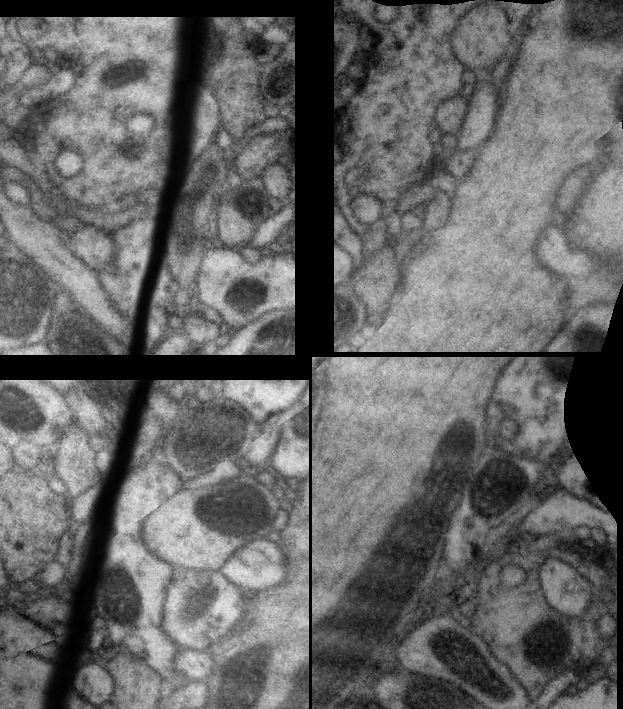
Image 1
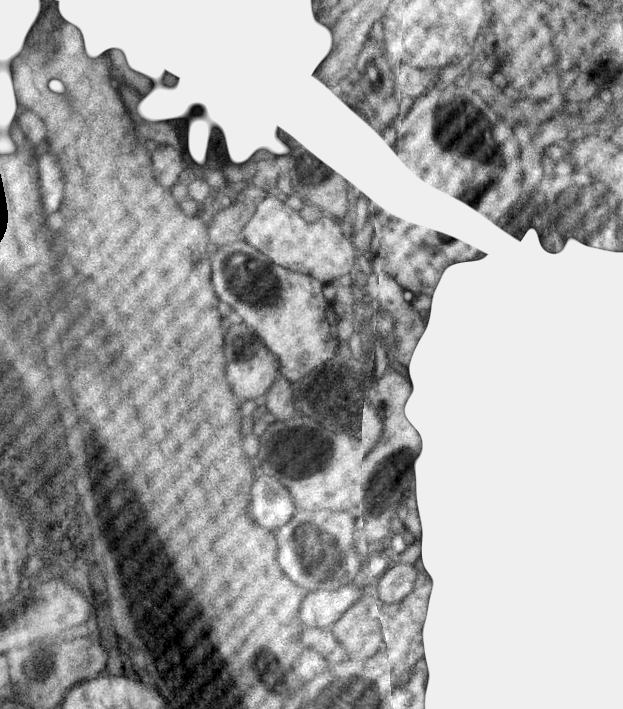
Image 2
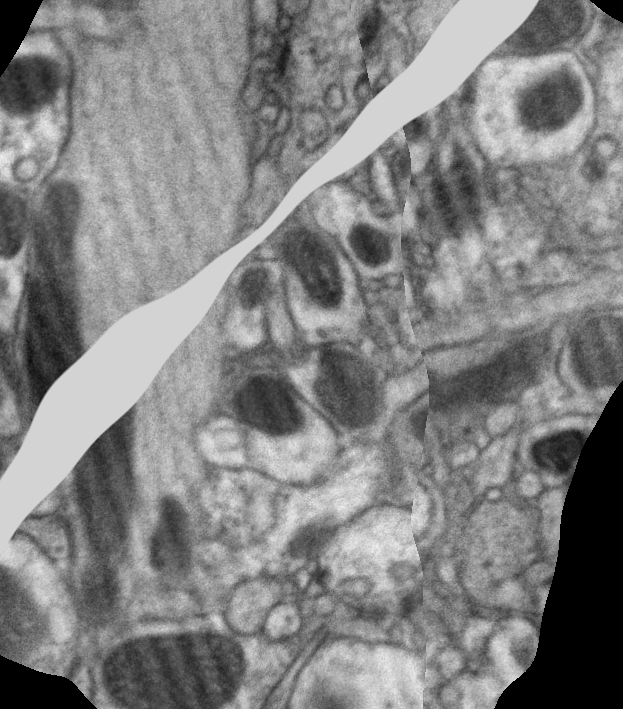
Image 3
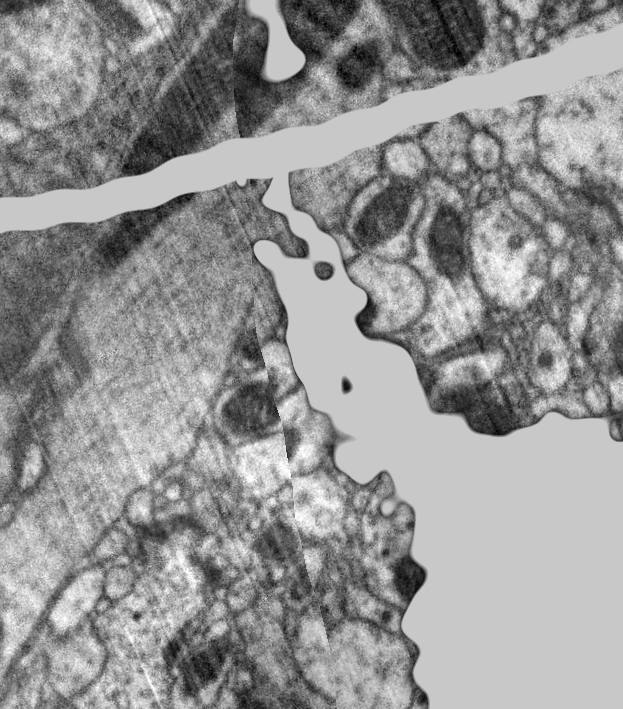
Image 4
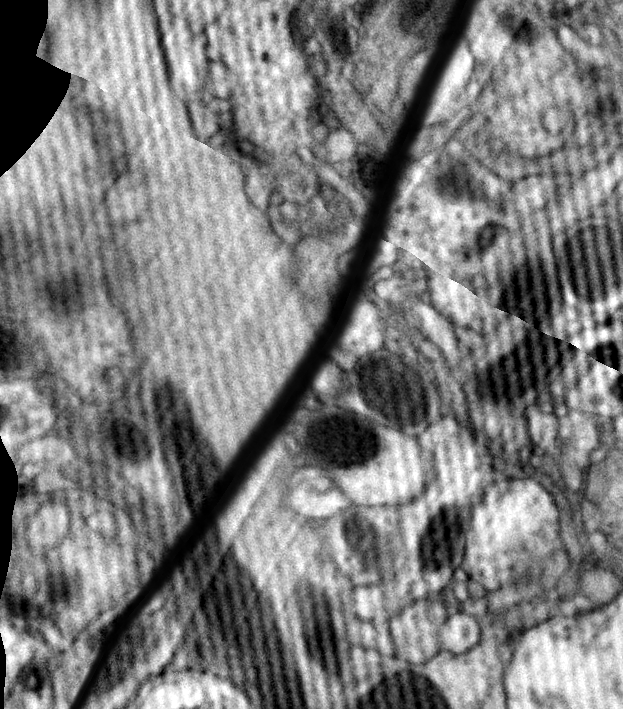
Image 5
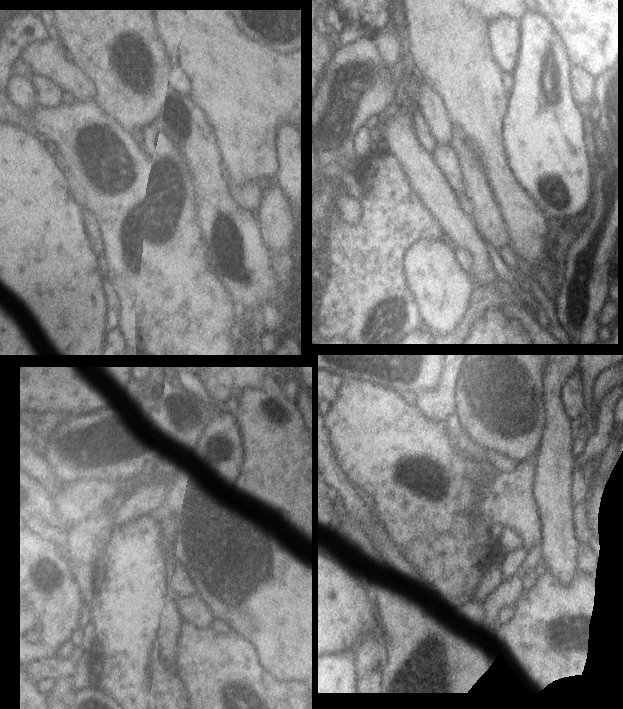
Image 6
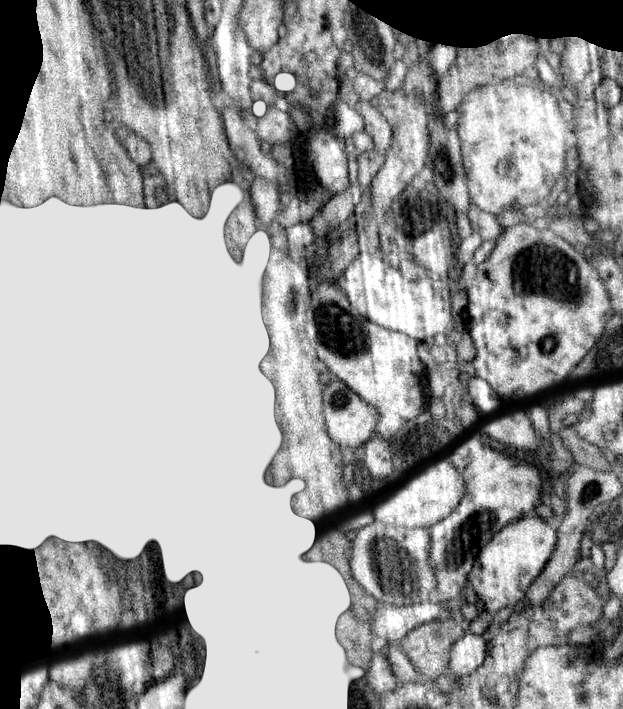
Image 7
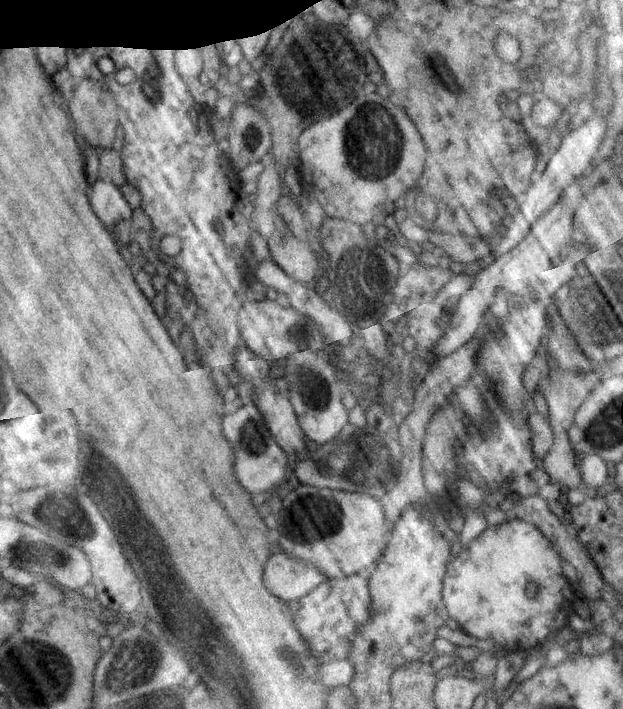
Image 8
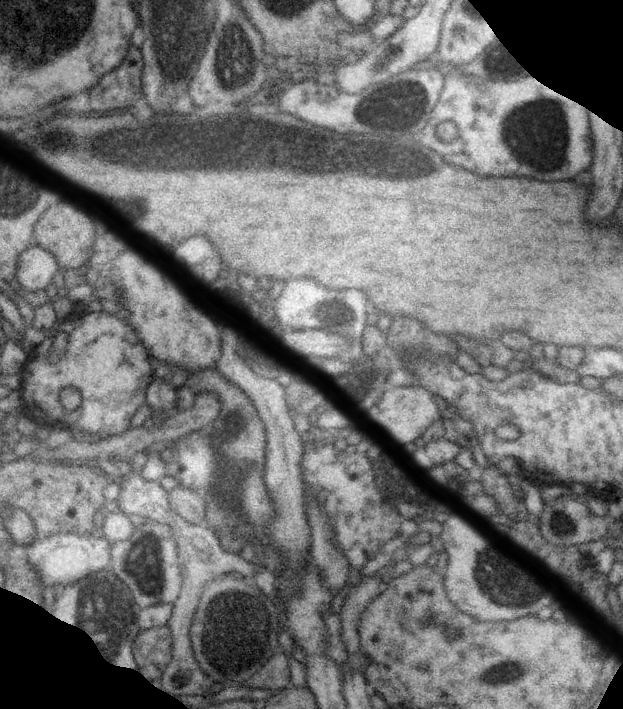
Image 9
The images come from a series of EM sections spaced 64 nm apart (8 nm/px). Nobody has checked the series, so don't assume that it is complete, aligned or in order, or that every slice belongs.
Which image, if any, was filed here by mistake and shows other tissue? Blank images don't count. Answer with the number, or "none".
6

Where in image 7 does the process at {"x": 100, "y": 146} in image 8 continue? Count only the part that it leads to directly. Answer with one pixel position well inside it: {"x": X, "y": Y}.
{"x": 261, "y": 18}

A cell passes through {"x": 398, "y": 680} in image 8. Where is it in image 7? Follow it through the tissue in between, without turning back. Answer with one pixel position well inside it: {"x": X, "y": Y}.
{"x": 427, "y": 647}

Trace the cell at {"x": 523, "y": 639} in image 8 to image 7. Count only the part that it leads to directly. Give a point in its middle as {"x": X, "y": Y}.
{"x": 504, "y": 570}

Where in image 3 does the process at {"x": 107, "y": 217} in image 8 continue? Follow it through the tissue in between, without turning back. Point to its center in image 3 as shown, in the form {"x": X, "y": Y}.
{"x": 263, "y": 5}

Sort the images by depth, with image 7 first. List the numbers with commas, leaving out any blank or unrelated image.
7, 2, 4, 5, 1, 3, 9, 8

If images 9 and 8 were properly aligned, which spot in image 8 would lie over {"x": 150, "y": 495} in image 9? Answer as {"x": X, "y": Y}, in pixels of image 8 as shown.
{"x": 554, "y": 464}

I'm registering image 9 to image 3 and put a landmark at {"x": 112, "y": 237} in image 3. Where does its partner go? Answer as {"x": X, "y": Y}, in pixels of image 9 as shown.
{"x": 372, "y": 210}

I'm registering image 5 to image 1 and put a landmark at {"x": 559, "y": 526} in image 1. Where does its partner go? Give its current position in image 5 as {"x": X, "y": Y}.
{"x": 53, "y": 467}

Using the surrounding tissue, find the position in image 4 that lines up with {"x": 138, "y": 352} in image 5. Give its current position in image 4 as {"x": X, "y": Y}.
{"x": 65, "y": 313}

